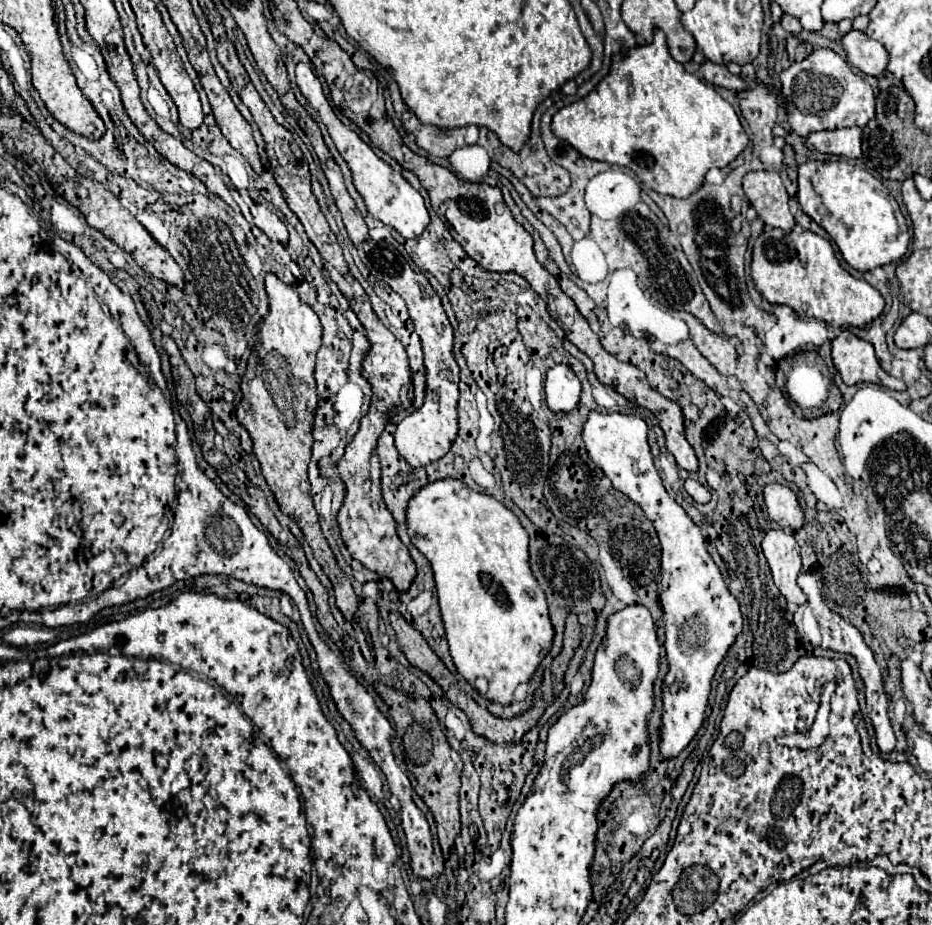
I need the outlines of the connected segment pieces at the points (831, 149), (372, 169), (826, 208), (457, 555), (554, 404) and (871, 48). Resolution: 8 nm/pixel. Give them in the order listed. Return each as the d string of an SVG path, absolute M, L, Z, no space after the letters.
M847 127L847 129L833 129L833 131L817 131L817 133L811 133L807 139L821 153L859 159L861 133L863 133L861 127Z
M297 63L297 87L301 89L303 97L311 103L311 107L319 113L321 121L327 125L327 131L337 147L337 151L341 153L341 157L347 161L351 173L353 173L353 185L355 189L359 191L359 195L363 197L365 205L367 205L367 211L371 217L383 221L385 225L393 227L401 237L405 239L413 239L413 237L419 237L423 233L423 229L429 225L429 213L427 213L427 207L423 203L423 197L419 195L419 191L415 191L403 177L401 173L393 171L385 161L381 161L367 143L361 141L361 137L349 129L347 125L343 125L337 115L333 113L329 101L325 99L323 95L323 89L321 89L321 83L317 79L317 75L311 71L309 65L305 63Z
M833 159L833 161L801 161L799 163L799 191L797 191L799 205L805 215L809 215L817 225L821 225L829 237L837 243L843 259L849 267L865 273L873 271L875 267L887 265L891 261L897 261L905 255L909 247L909 235L907 235L907 223L905 217L893 199L893 195L883 187L883 183L873 177L869 171L859 169L857 165L847 163L845 159Z
M445 477L417 489L409 499L407 535L433 567L457 673L473 687L477 679L485 679L485 699L511 703L515 687L531 679L555 635L545 593L529 569L529 535L517 515L491 495Z
M555 365L547 371L545 401L553 413L567 413L579 403L581 381L567 365Z
M849 31L841 39L841 43L847 53L847 61L853 67L857 67L861 73L873 75L877 79L885 77L887 65L889 65L889 53L879 41L867 37L861 31Z

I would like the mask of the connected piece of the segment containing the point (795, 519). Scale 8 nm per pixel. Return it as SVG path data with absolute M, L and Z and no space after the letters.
M767 483L763 489L763 497L771 521L785 521L795 531L805 527L805 513L793 489L781 483Z

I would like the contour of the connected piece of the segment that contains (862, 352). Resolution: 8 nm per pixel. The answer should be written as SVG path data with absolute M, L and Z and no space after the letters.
M847 329L841 331L833 339L831 357L833 357L835 369L841 373L843 381L847 385L875 383L875 385L883 385L887 389L905 391L905 383L901 379L895 379L881 369L879 361L875 359L873 345L855 337Z

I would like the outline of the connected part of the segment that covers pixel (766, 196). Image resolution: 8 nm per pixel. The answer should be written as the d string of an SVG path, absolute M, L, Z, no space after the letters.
M751 171L743 179L743 191L757 215L769 227L777 227L789 233L795 227L795 219L789 211L789 195L783 187L779 173Z

